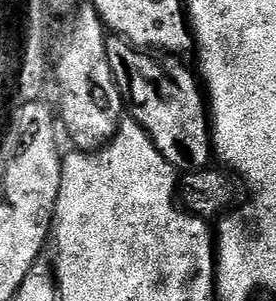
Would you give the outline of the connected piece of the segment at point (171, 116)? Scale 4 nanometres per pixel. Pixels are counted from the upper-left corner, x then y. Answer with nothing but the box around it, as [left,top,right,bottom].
[105,37,215,172]

